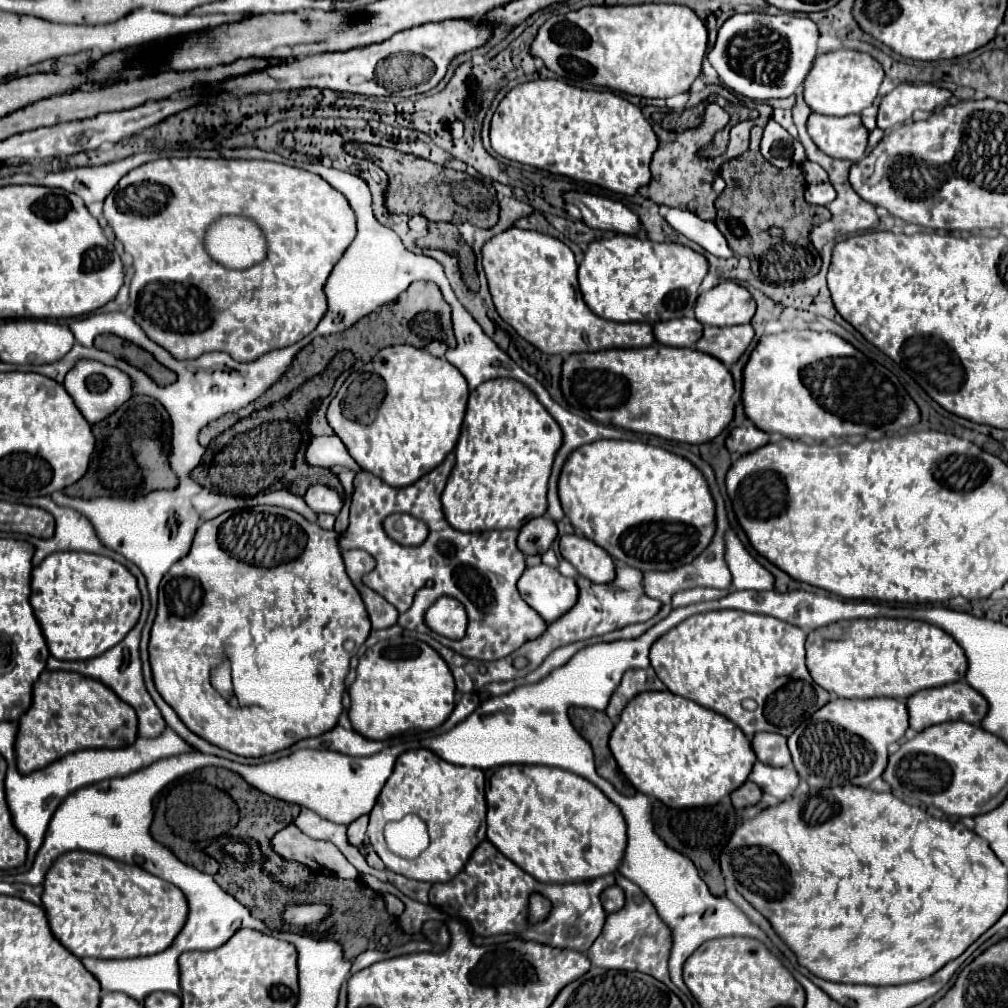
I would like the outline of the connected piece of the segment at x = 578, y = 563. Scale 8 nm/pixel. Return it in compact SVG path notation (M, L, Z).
M579 534L563 536L559 550L561 550L561 556L569 560L579 570L579 574L589 578L591 582L603 584L615 578L615 564L611 556L589 538Z

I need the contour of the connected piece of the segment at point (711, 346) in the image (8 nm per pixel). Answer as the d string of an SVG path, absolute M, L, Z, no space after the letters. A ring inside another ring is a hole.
M751 324L725 326L725 328L705 326L703 336L697 342L697 350L719 358L727 368L731 368L745 354L749 344L753 342L753 336L755 330Z

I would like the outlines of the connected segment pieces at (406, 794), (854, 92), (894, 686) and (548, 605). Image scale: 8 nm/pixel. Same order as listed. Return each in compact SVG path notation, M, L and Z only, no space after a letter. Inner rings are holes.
M425 748L409 750L397 758L395 770L369 814L371 818L367 826L367 838L379 858L385 862L387 870L423 882L447 882L455 878L459 870L463 870L467 858L471 856L471 850L475 850L475 846L485 840L485 804L483 770L451 766ZM405 814L417 814L419 818L423 818L431 836L429 848L415 860L403 860L391 854L383 838L383 826L389 820L403 818Z
M835 50L835 52L821 54L815 60L803 84L805 88L803 98L809 104L809 108L817 114L829 114L829 116L859 114L861 110L869 108L877 98L881 80L883 80L883 68L869 54L857 50Z
M843 620L809 632L805 648L813 680L841 698L909 698L923 688L959 682L967 672L959 644L939 626L921 620Z
M539 564L527 568L517 582L521 598L537 610L545 622L555 622L567 614L579 600L575 578L563 576L557 568Z

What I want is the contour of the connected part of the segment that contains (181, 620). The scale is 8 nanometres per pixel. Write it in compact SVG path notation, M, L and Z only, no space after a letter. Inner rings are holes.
M253 506L239 512L233 510L233 512L221 514L219 518L203 522L197 528L191 552L179 562L175 562L171 570L163 576L163 582L159 586L157 618L155 618L155 624L151 630L151 642L149 642L153 680L159 694L163 694L167 702L171 702L171 708L179 714L179 718L183 718L185 726L191 728L197 736L239 756L265 756L265 754L273 754L277 750L289 748L301 738L325 734L327 730L333 730L337 726L339 714L343 712L341 698L345 692L345 676L349 672L349 660L351 660L351 652L345 648L345 644L347 640L351 640L355 644L355 650L359 650L371 632L371 620L367 618L367 610L363 606L363 600L359 598L359 592L355 590L351 578L345 572L337 538L339 534L335 530L331 532L323 530L319 524L307 522L301 514L295 514L293 510L275 508L275 506ZM225 660L229 660L231 664L233 696L237 698L237 707L231 706L229 700L223 698L209 680L211 672L217 666L221 666Z

